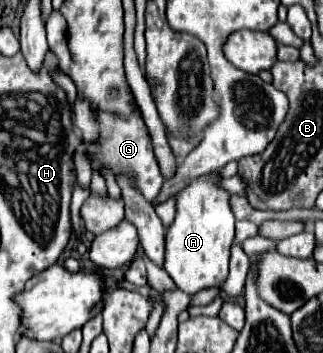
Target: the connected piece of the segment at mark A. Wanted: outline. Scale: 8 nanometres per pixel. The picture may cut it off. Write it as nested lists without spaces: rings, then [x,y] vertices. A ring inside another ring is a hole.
[[[208,175],[180,191],[176,195],[178,215],[170,231],[166,231],[164,269],[176,287],[188,295],[208,287],[220,287],[228,277],[230,247],[234,243],[234,213],[228,203],[228,193],[218,187],[218,181],[218,175]]]

